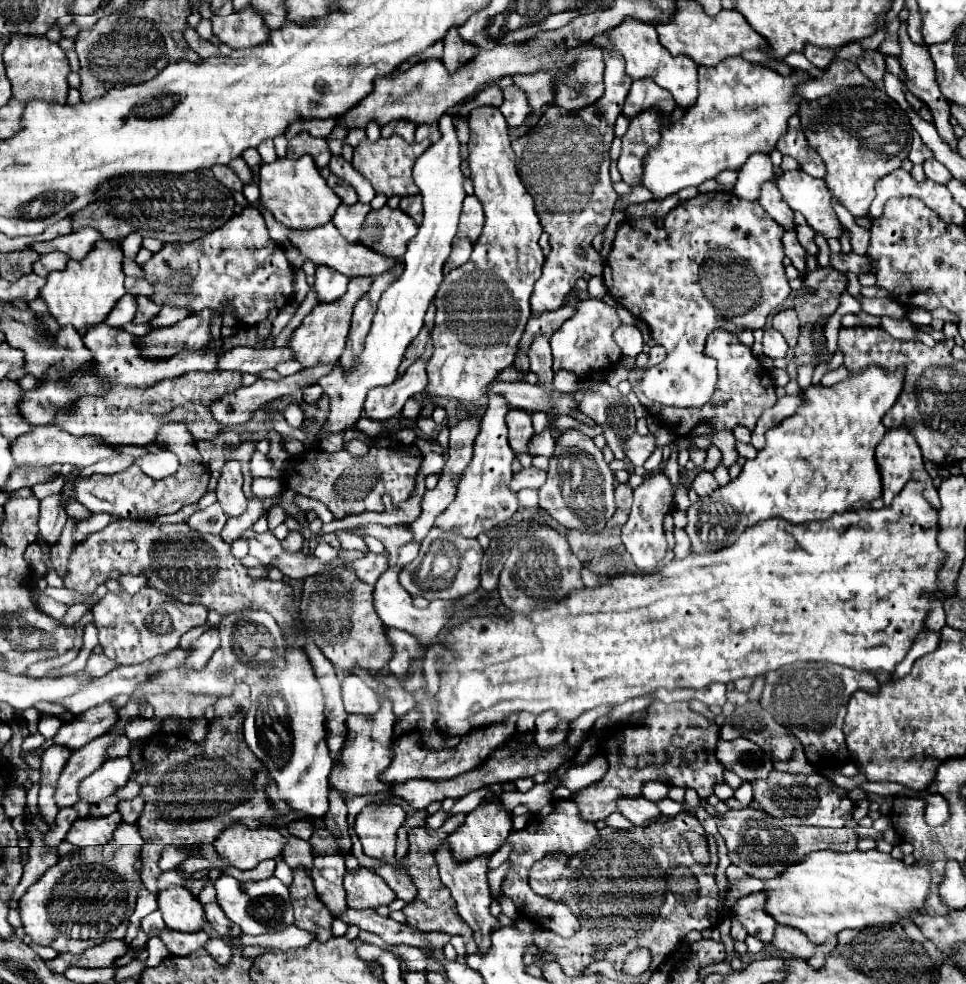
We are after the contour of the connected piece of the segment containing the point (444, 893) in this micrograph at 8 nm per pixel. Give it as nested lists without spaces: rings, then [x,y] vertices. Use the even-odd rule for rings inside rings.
[[[459,813],[452,816],[451,819],[445,821],[445,825],[441,829],[435,829],[435,831],[423,829],[423,827],[409,831],[411,847],[409,847],[409,855],[403,859],[403,863],[405,863],[407,873],[411,875],[419,893],[417,893],[415,901],[411,901],[403,907],[403,913],[407,915],[407,925],[421,929],[421,931],[443,931],[443,933],[449,933],[449,935],[459,935],[459,937],[465,939],[467,953],[475,953],[477,945],[473,943],[473,935],[469,933],[469,925],[465,925],[465,921],[461,921],[461,917],[457,917],[453,897],[451,897],[449,889],[445,889],[445,885],[441,885],[439,867],[437,867],[437,861],[435,861],[437,847],[441,847],[443,841],[449,837],[449,833],[453,833],[457,827],[464,823],[466,815],[467,813]],[[435,927],[443,927],[443,929],[435,929]]]

